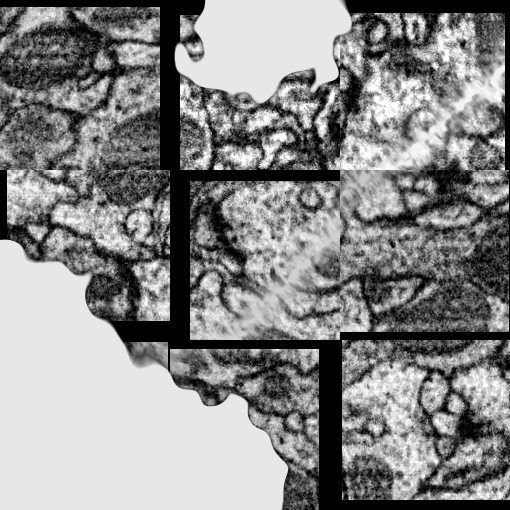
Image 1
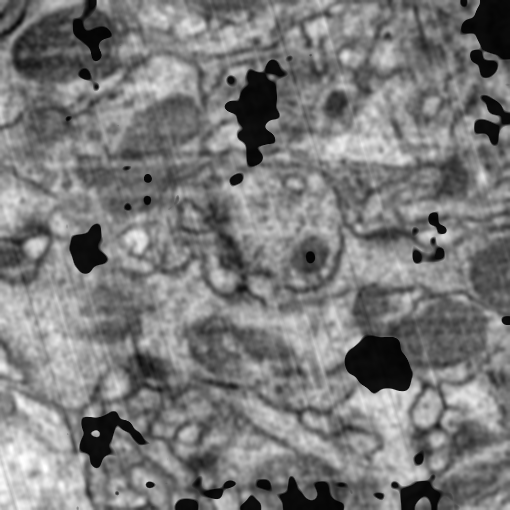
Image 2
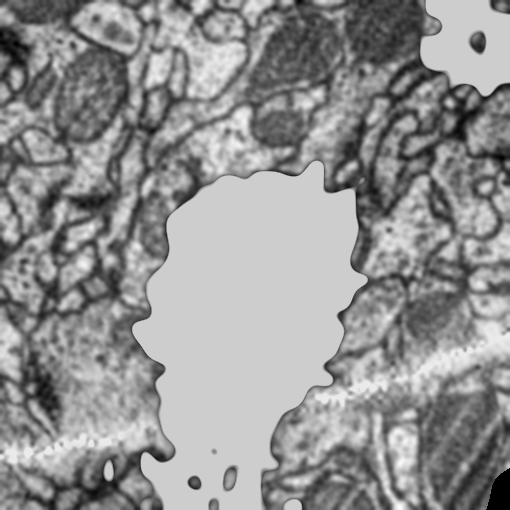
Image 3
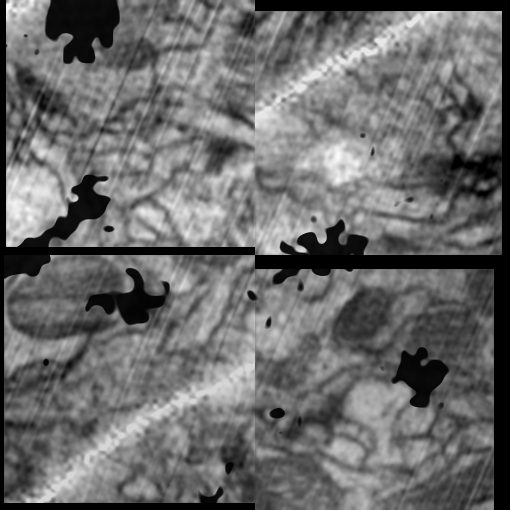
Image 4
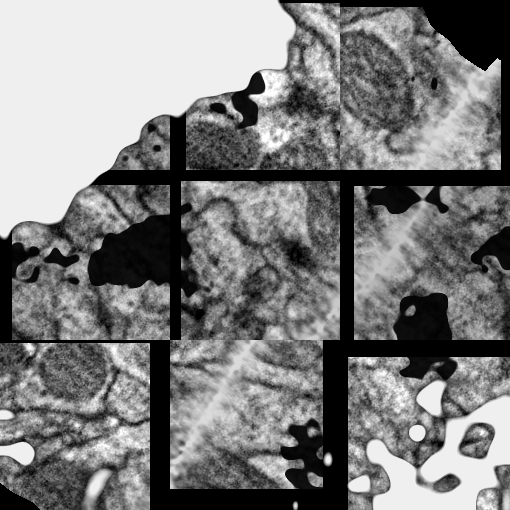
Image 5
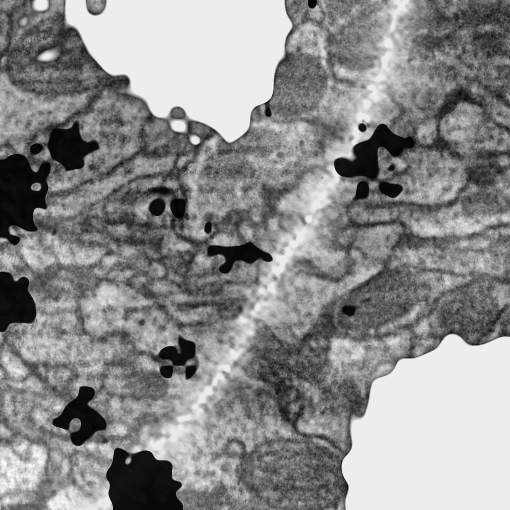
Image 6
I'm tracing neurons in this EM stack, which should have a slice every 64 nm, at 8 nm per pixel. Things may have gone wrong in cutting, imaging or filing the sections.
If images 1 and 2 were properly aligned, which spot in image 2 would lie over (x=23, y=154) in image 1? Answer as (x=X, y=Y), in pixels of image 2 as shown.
(x=39, y=142)

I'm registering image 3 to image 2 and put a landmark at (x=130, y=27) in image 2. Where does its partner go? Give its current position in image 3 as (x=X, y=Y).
(x=371, y=485)

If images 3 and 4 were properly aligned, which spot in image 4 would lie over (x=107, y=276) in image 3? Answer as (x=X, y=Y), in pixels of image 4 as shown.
(x=164, y=105)

